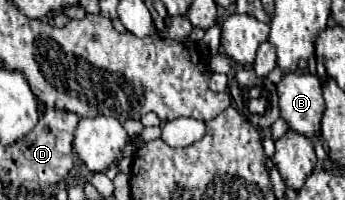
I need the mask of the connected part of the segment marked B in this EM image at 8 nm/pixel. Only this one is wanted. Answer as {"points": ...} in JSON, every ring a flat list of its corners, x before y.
{"points":[[289,72,277,84,281,118,285,118,291,130,317,136,321,114,325,110,321,80,315,74]]}

